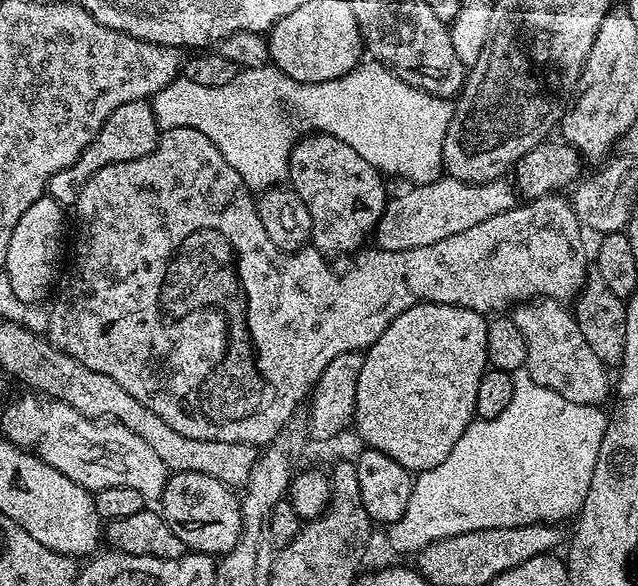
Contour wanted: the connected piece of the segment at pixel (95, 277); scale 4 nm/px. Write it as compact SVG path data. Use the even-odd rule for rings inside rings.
M196 128L162 130L156 148L148 152L148 156L100 168L100 172L93 174L88 184L84 184L76 203L77 210L78 235L74 238L74 267L70 270L70 283L62 291L57 291L58 299L56 294L54 306L49 307L48 337L65 354L80 360L80 364L92 372L104 372L104 376L112 376L120 388L136 396L140 404L152 408L152 412L156 412L164 424L176 428L176 432L184 436L192 436L192 440L246 442L255 448L269 446L270 441L288 424L288 420L299 413L298 405L301 402L303 405L309 399L324 368L328 368L336 356L344 356L344 352L353 350L369 350L373 342L380 340L388 324L396 320L396 316L408 312L408 308L420 302L463 306L477 314L490 316L495 312L509 311L531 298L555 298L563 304L569 303L577 299L588 277L586 246L582 243L584 227L570 205L569 197L558 192L523 201L511 210L500 212L480 224L472 224L472 228L464 228L464 232L456 232L456 236L444 236L444 240L436 240L436 244L407 250L363 249L343 274L337 274L330 263L333 261L313 244L291 252L276 248L276 244L268 240L268 232L264 232L264 224L260 224L255 195L244 184L240 172L236 172L236 168L232 168L232 164L220 156L220 148L216 148L216 144L212 144L204 132L196 132Z

